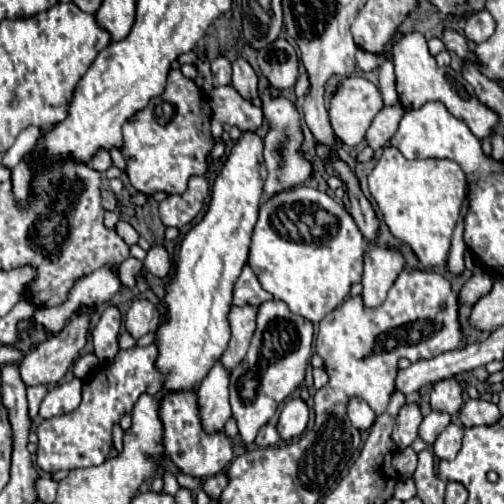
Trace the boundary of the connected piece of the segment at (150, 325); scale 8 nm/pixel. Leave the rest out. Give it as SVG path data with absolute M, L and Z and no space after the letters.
M134 300L126 314L126 328L134 338L154 332L160 324L160 310L150 300Z

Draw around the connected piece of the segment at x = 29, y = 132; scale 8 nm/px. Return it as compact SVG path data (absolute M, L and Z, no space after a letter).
M28 126L28 128L24 128L20 134L18 134L18 138L16 138L16 142L12 144L12 148L4 154L4 160L2 160L2 166L4 168L14 168L32 148L34 148L34 144L36 144L36 140L38 140L38 136L40 136L40 128L36 128L36 126Z

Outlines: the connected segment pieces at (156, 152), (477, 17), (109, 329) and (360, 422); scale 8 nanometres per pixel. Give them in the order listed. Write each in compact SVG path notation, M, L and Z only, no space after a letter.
M170 70L164 94L150 100L150 104L132 120L134 122L126 122L122 128L122 154L128 162L130 184L138 192L154 194L166 190L170 194L182 194L192 176L204 176L208 172L208 158L214 148L210 130L212 110L206 106L204 92L180 70Z
M482 10L482 12L478 12L466 20L464 32L466 32L468 40L480 44L480 42L486 42L494 34L494 28L496 28L494 18L486 10Z
M108 306L100 316L98 324L94 326L94 350L100 362L114 360L118 352L118 330L120 330L122 316L116 306Z
M352 398L348 402L348 418L358 430L368 430L374 424L376 414L362 398Z

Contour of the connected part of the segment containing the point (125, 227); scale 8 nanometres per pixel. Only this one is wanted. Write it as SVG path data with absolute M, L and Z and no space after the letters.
M118 222L118 224L116 224L116 232L118 232L128 244L136 244L136 240L138 240L136 230L134 230L128 222Z

